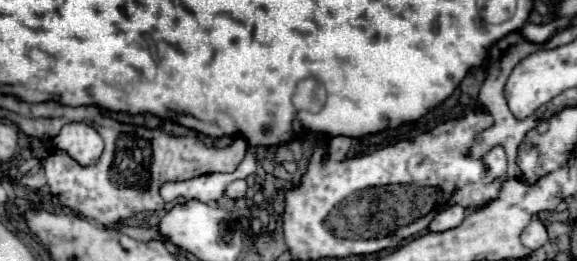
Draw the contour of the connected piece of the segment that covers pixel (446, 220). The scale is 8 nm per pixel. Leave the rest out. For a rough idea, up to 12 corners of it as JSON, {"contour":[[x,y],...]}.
{"contour":[[460,204],[440,210],[430,222],[432,232],[456,228],[466,216]]}

